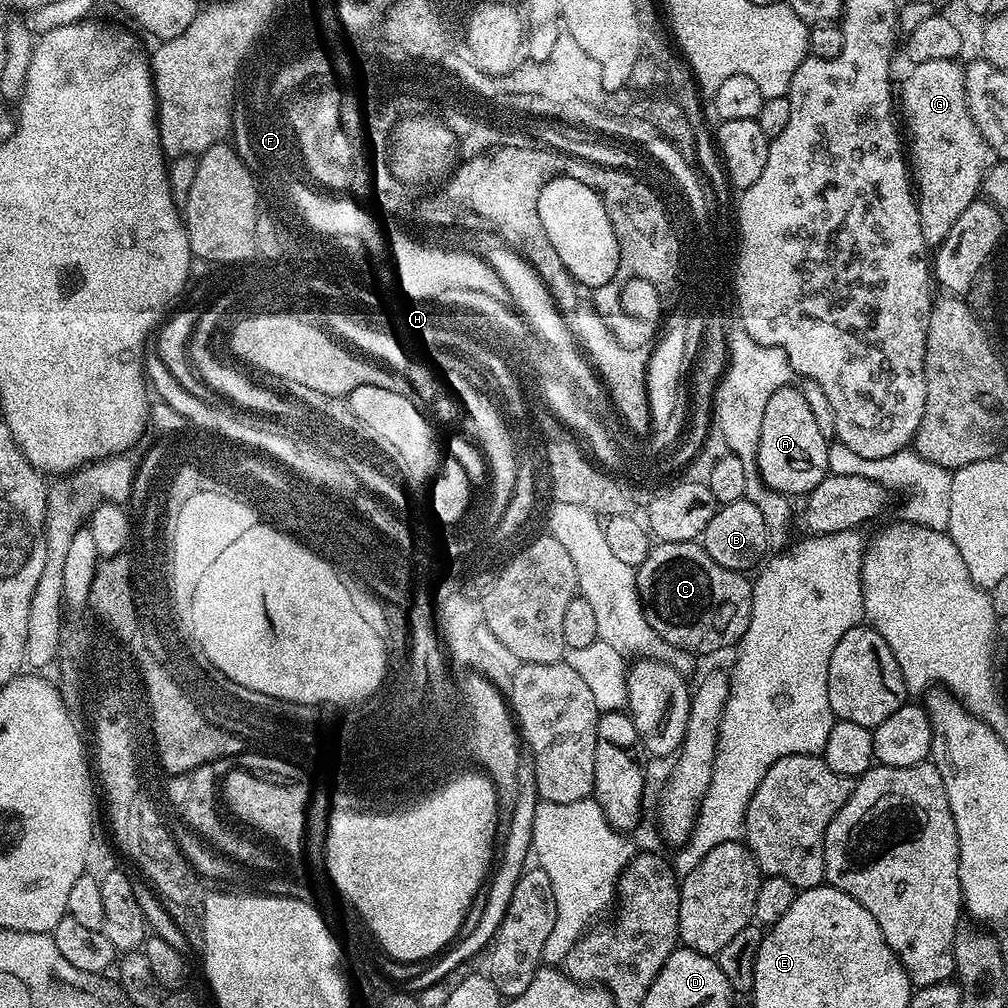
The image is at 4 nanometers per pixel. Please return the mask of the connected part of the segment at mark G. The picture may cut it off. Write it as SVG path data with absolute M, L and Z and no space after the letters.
M959 59L913 63L904 85L901 88L899 85L898 88L898 104L899 107L900 104L904 107L902 120L906 125L907 135L908 132L912 135L910 172L914 177L915 191L918 193L922 234L929 246L943 245L954 222L958 222L958 214L962 214L962 210L966 210L966 206L973 204L981 195L988 171L998 162L996 151L988 144L968 109L968 98L964 89L965 65L960 63Z

